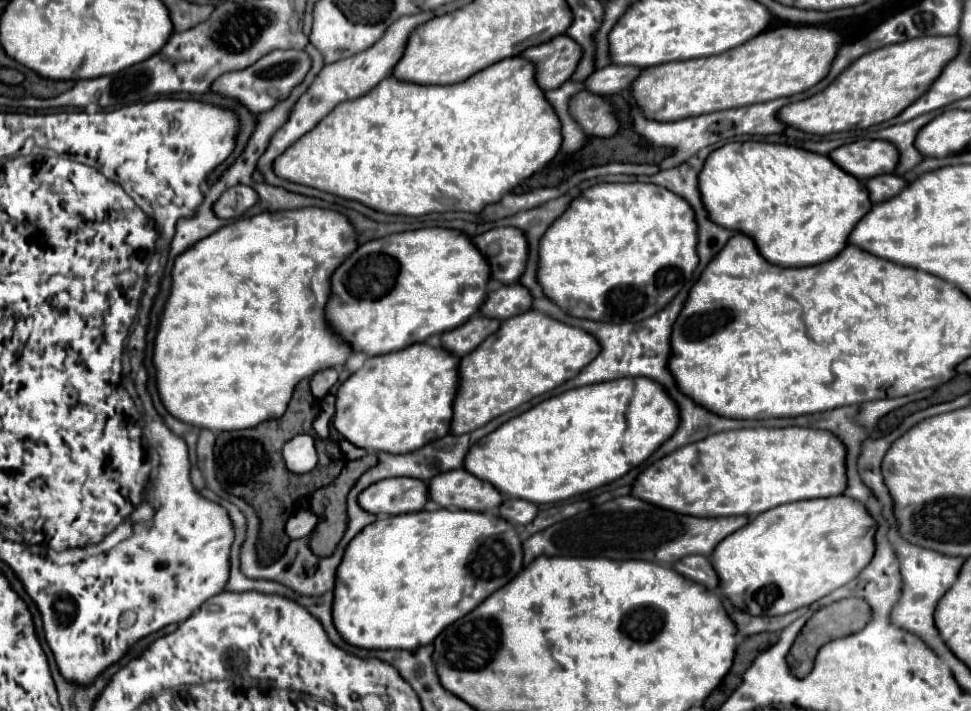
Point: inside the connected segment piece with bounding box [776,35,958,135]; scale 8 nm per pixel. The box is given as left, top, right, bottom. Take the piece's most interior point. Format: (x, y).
(879, 85)

